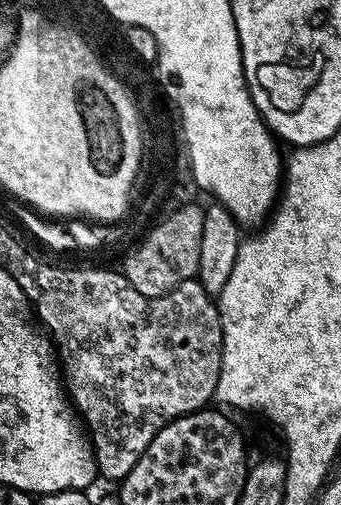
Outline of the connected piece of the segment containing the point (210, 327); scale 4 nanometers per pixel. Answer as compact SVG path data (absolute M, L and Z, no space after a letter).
M41 268L34 276L18 275L17 281L31 301L36 319L43 325L59 353L59 364L67 381L68 395L91 437L91 451L97 457L97 470L102 477L106 476L114 482L124 480L161 427L187 415L188 412L201 411L213 400L213 391L221 373L221 313L219 310L211 310L211 300L203 300L203 294L199 298L189 296L189 292L185 294L184 286L178 284L172 292L150 298L139 294L139 290L135 290L135 286L131 286L131 282L127 282L127 278L120 271L112 272L109 268Z

